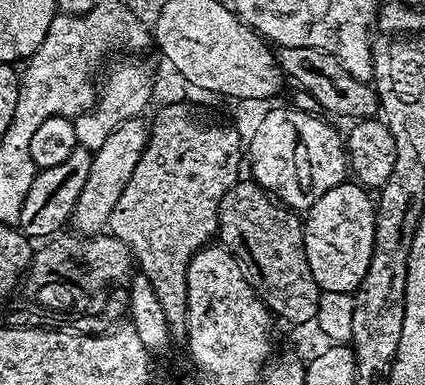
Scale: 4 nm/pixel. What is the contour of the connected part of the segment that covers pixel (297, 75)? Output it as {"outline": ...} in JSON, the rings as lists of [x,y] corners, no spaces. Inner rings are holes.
{"outline":[[[279,46],[276,50],[278,67],[283,75],[290,78],[297,89],[303,90],[319,102],[321,109],[327,115],[339,114],[342,118],[357,120],[360,118],[373,118],[379,113],[380,103],[378,91],[370,82],[362,82],[352,76],[331,54],[320,48],[292,48]]]}

